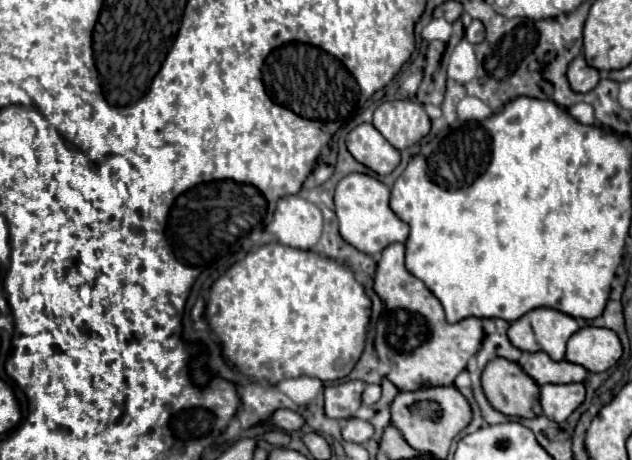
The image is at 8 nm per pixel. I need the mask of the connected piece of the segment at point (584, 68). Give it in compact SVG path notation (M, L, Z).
M578 56L568 66L568 82L574 92L590 92L598 84L598 70L590 68L584 56Z

